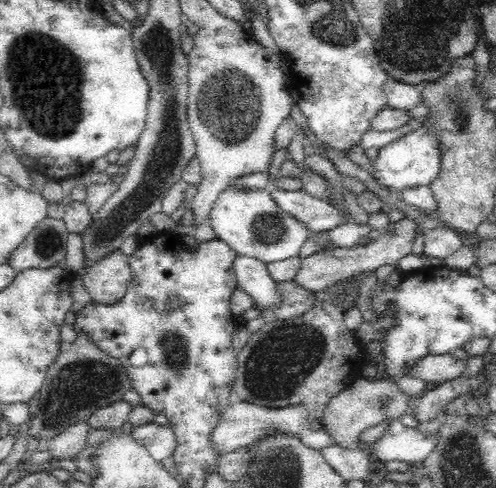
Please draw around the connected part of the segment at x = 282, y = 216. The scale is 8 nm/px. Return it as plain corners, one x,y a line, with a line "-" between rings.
225,187
209,211
208,222
216,239
225,242
237,255
257,258
266,264
297,256
311,234
306,225
277,207
269,188
249,191

